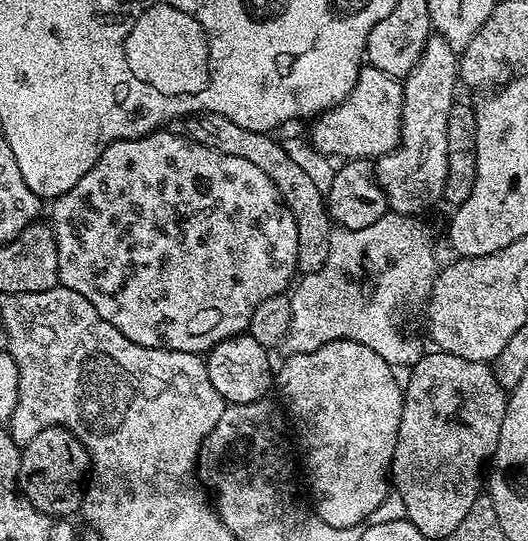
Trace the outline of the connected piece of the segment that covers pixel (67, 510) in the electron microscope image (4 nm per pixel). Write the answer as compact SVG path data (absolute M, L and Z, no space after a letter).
M52 427L35 433L35 437L21 447L17 480L21 492L35 509L54 517L73 517L80 512L90 466L83 444L66 427Z

